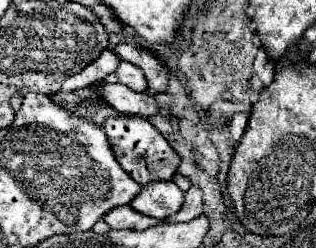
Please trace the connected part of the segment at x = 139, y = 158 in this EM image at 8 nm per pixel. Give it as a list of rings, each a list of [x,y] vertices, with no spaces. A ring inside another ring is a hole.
[[[118,116],[110,118],[104,124],[108,142],[112,146],[112,152],[116,154],[120,166],[142,186],[154,180],[172,180],[180,166],[180,156],[176,150],[168,144],[168,140],[146,120],[140,116]]]

